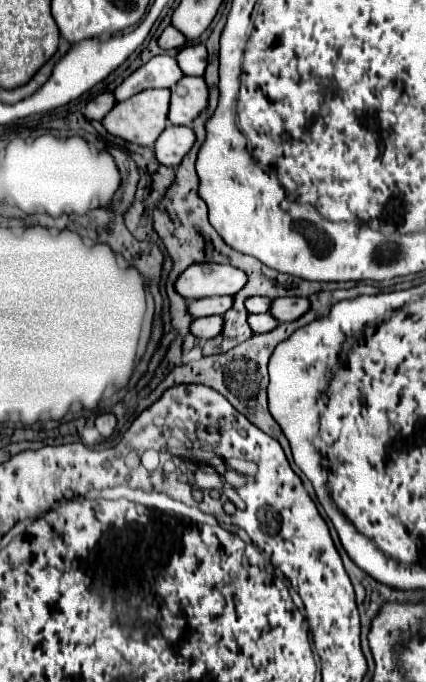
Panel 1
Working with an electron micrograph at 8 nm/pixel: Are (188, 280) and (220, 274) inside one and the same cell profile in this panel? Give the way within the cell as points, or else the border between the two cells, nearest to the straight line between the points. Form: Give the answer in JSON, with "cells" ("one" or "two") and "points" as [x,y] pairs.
{"cells":"one","points":[[204,282]]}

